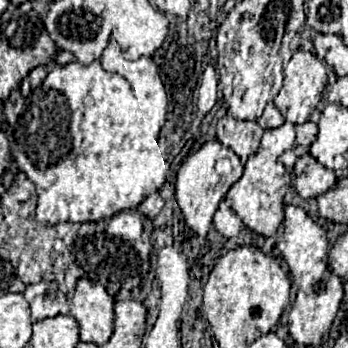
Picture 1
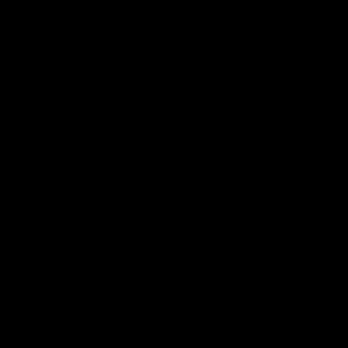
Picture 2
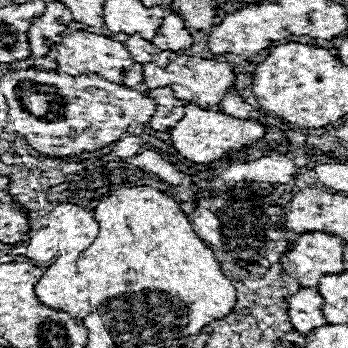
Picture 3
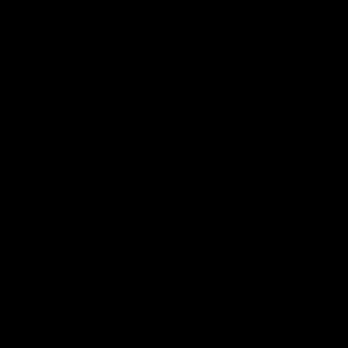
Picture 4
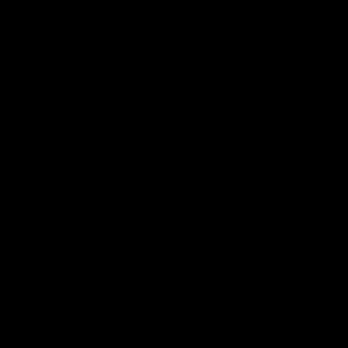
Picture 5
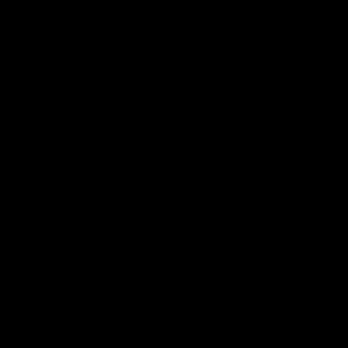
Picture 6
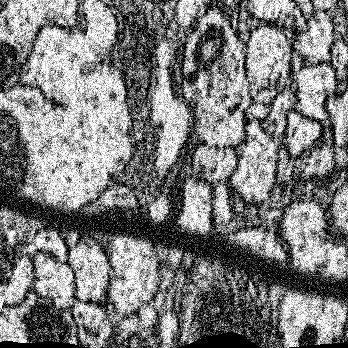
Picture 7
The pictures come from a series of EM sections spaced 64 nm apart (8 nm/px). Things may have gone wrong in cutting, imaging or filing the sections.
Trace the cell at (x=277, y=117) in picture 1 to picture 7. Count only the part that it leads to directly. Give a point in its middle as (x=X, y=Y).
(x=259, y=112)

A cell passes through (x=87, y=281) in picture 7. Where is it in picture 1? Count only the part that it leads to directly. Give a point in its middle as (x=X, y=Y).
(x=92, y=308)

